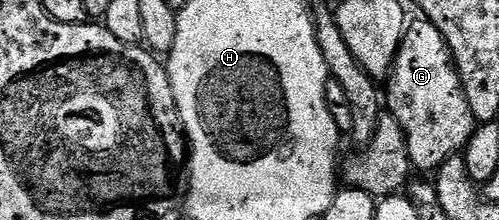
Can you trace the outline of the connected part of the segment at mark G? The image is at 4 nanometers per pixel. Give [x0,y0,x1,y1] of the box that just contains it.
[387,19,475,171]

